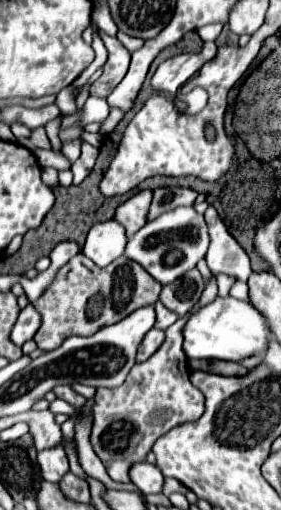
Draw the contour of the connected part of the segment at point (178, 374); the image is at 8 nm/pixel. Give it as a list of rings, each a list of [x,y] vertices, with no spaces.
[[[192,311],[186,315],[186,319],[178,319],[166,329],[166,341],[158,353],[154,353],[148,361],[138,363],[120,387],[96,391],[90,441],[108,475],[118,483],[130,483],[130,467],[146,461],[146,455],[160,435],[186,421],[196,421],[204,413],[204,395],[190,383],[188,359],[182,351],[184,335],[180,329],[184,329],[184,321],[188,321],[190,315]]]

